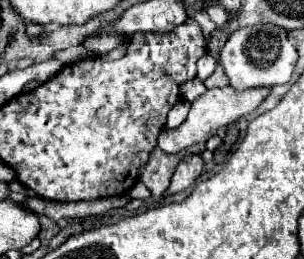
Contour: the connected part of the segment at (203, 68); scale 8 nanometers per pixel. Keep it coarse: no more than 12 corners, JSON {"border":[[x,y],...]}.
{"border":[[205,54],[197,62],[197,78],[207,80],[215,70],[215,60]]}

